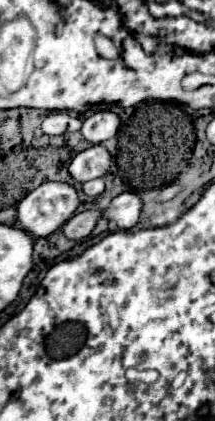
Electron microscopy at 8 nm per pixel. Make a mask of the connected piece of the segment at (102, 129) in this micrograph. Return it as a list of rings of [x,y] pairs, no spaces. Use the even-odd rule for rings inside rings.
[[[99,111],[83,121],[83,137],[89,143],[103,143],[111,139],[119,129],[119,117],[111,111]]]

